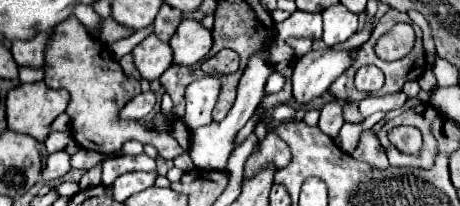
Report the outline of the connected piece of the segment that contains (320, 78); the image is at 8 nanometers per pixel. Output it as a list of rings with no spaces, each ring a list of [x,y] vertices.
[[[312,50],[296,62],[292,74],[294,100],[306,104],[324,94],[328,86],[352,66],[352,50]]]

